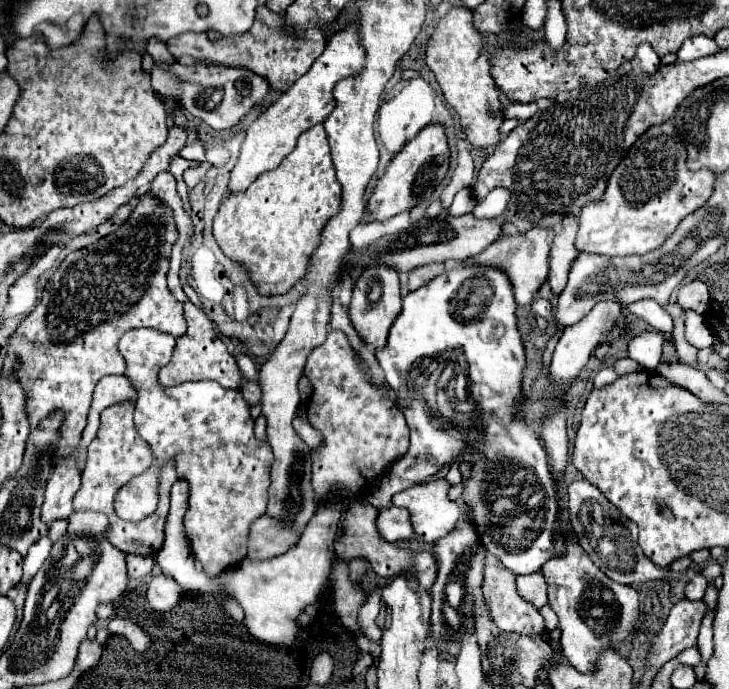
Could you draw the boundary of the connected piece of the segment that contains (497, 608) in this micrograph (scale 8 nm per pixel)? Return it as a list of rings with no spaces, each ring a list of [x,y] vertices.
[[[500,562],[492,564],[484,570],[484,584],[482,584],[482,592],[484,598],[488,602],[490,614],[494,624],[504,630],[504,632],[518,632],[518,634],[528,634],[528,636],[540,636],[544,640],[550,640],[548,634],[544,632],[544,620],[540,616],[540,612],[528,604],[526,600],[522,600],[516,592],[516,574],[512,574],[508,568],[504,568]]]

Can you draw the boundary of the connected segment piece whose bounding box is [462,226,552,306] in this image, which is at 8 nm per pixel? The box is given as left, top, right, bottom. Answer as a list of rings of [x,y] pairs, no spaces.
[[[534,226],[528,232],[516,232],[510,236],[504,236],[500,240],[496,240],[492,246],[488,246],[482,254],[478,254],[476,258],[470,258],[466,262],[462,262],[464,266],[470,264],[488,264],[488,266],[496,266],[502,268],[504,272],[508,272],[508,278],[512,282],[514,288],[514,296],[516,296],[516,304],[518,306],[526,306],[532,304],[538,288],[542,286],[542,282],[548,278],[548,252],[550,252],[550,236],[552,230],[544,228],[544,226]]]

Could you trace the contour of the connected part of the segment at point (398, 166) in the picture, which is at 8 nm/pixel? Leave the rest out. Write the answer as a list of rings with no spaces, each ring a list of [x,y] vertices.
[[[440,124],[426,126],[416,134],[414,140],[410,140],[390,162],[382,178],[378,178],[374,192],[368,200],[368,212],[376,222],[386,222],[388,218],[412,210],[416,204],[426,202],[434,188],[444,180],[448,172],[448,144],[446,134]]]

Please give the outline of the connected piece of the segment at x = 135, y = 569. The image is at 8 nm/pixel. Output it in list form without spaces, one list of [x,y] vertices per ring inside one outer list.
[[[134,554],[130,556],[130,560],[128,560],[130,578],[144,578],[144,576],[148,576],[152,570],[154,570],[152,558],[148,558],[148,556],[134,556]]]

